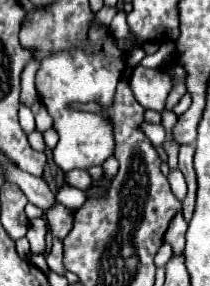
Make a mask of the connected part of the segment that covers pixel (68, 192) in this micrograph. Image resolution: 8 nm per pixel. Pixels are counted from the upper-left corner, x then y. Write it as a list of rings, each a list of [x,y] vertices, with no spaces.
[[[61,187],[59,191],[57,191],[57,201],[59,203],[63,203],[65,207],[69,207],[71,211],[75,211],[75,209],[79,209],[83,203],[85,203],[85,199],[87,199],[87,195],[85,195],[85,191],[81,191],[81,189],[75,189],[75,187]]]

